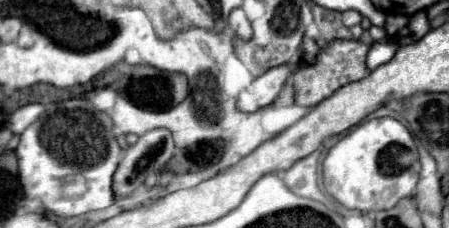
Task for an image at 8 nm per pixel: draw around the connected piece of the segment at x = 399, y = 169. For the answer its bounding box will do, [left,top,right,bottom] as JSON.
[323,118,419,212]

